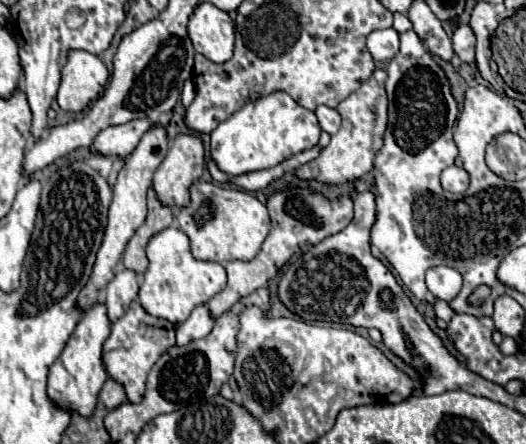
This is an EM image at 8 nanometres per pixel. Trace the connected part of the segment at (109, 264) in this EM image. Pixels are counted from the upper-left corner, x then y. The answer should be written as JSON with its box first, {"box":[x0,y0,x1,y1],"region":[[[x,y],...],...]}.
{"box":[79,124,169,310],"region":[[[153,124],[143,138],[139,140],[137,148],[131,152],[131,158],[125,160],[125,166],[119,172],[119,178],[113,186],[113,202],[109,208],[109,224],[105,230],[105,238],[103,244],[99,248],[97,254],[97,262],[93,266],[93,274],[87,282],[87,286],[81,290],[79,296],[79,306],[83,310],[91,308],[97,302],[97,292],[113,278],[113,268],[121,258],[121,252],[125,250],[131,234],[135,234],[135,230],[145,222],[147,218],[147,190],[153,184],[153,174],[157,170],[157,166],[161,164],[161,160],[167,156],[169,150],[169,138],[167,138],[167,130],[161,124]]]}

